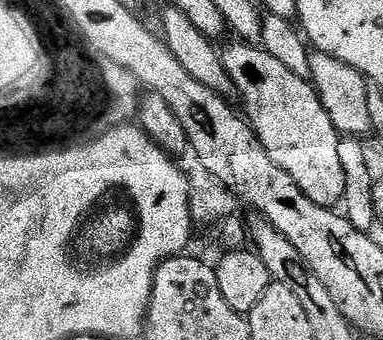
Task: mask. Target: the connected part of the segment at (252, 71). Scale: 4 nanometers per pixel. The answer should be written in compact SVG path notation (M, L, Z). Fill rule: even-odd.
M243 42L235 43L221 49L224 70L228 70L232 78L234 92L242 95L242 104L246 107L245 119L254 129L264 150L272 154L272 162L276 162L276 166L292 174L292 182L296 182L296 186L300 186L300 190L304 190L312 202L337 205L337 200L341 201L346 195L346 171L338 149L340 133L336 126L332 126L332 118L328 118L328 110L324 110L313 84L292 74L288 66L280 63L280 58L272 58L272 54L268 54L265 48Z

